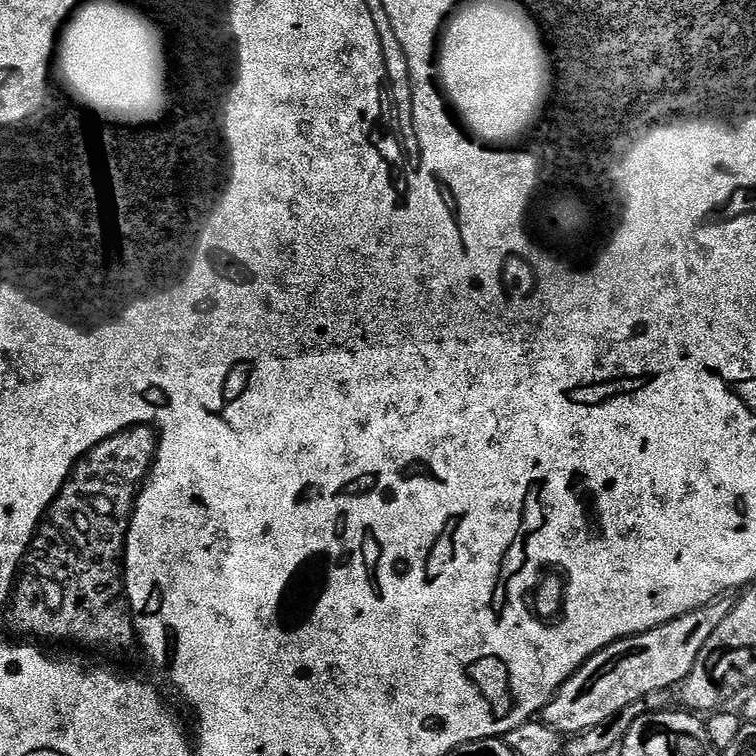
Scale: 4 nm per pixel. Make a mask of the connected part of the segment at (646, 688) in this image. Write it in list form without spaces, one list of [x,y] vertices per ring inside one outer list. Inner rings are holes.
[[[728,598],[711,600],[706,606],[695,608],[693,612],[682,614],[649,632],[615,640],[601,652],[594,653],[544,707],[543,723],[562,734],[585,732],[594,726],[602,726],[602,722],[614,718],[626,710],[626,706],[646,698],[646,694],[675,689],[682,678],[694,670],[698,654],[702,654],[714,630],[726,622],[726,614],[730,614],[732,605],[733,601]]]

